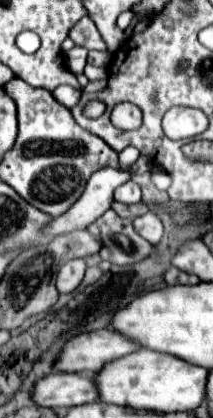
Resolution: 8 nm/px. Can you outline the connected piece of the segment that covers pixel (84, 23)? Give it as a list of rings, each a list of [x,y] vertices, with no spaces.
[[[82,17],[72,29],[70,29],[70,35],[68,35],[76,45],[82,45],[86,49],[96,49],[96,51],[108,51],[104,39],[100,37],[94,21],[90,17]]]

